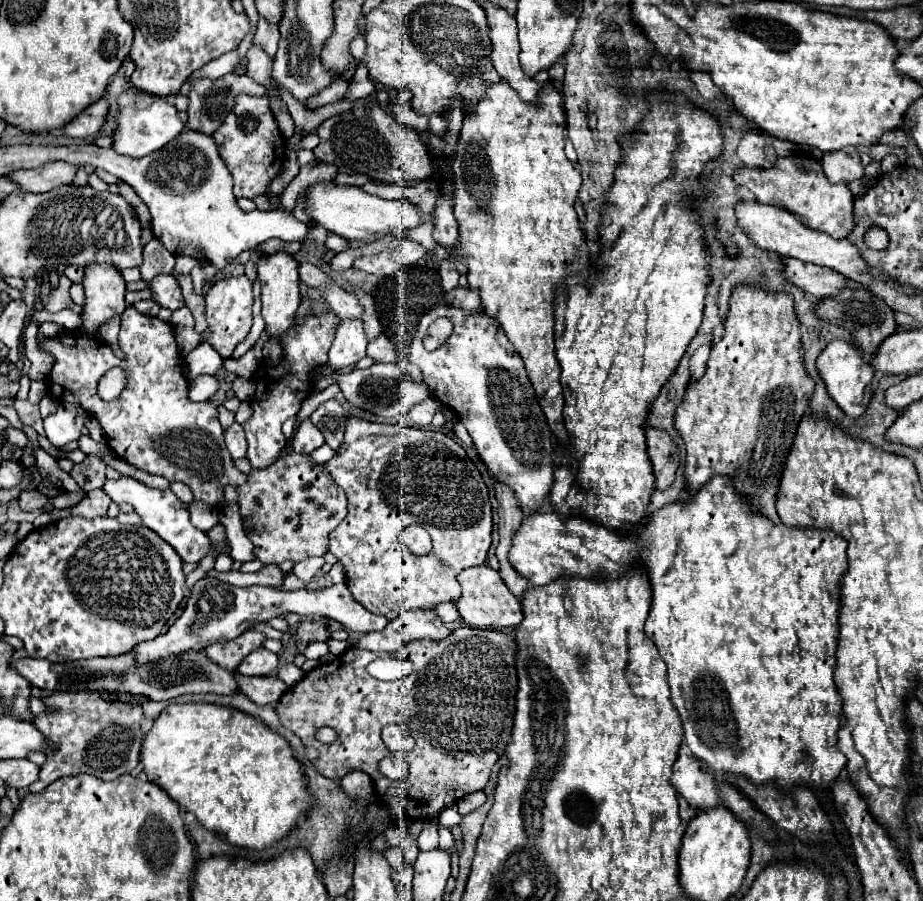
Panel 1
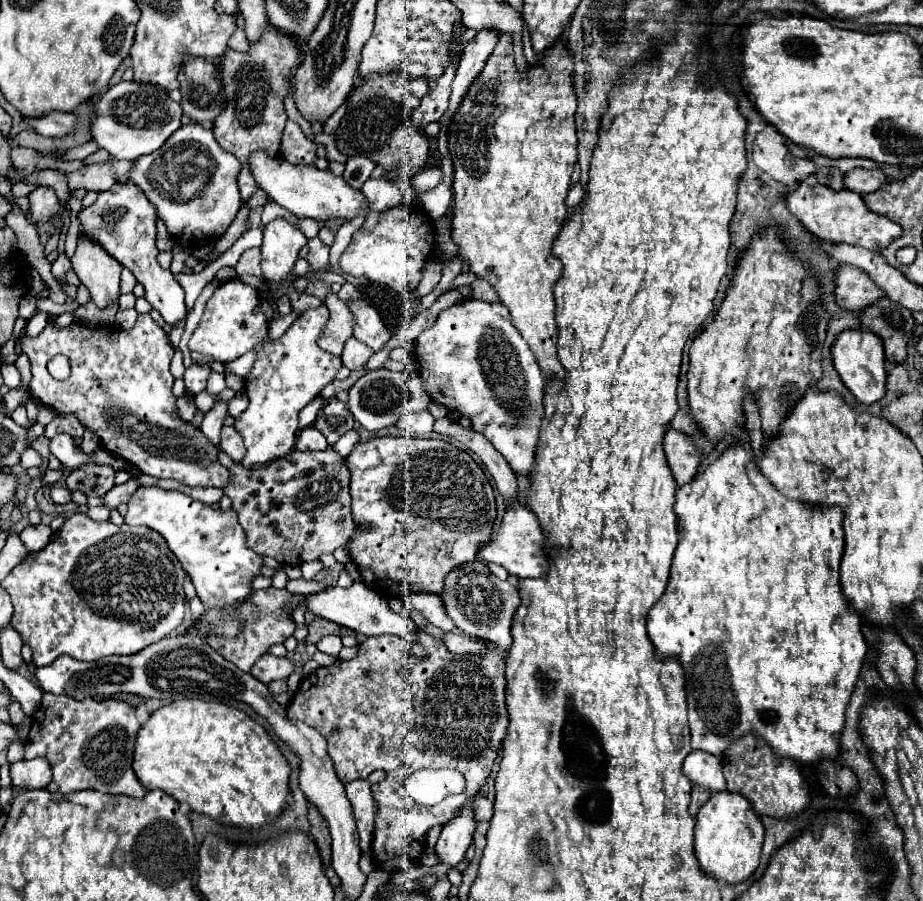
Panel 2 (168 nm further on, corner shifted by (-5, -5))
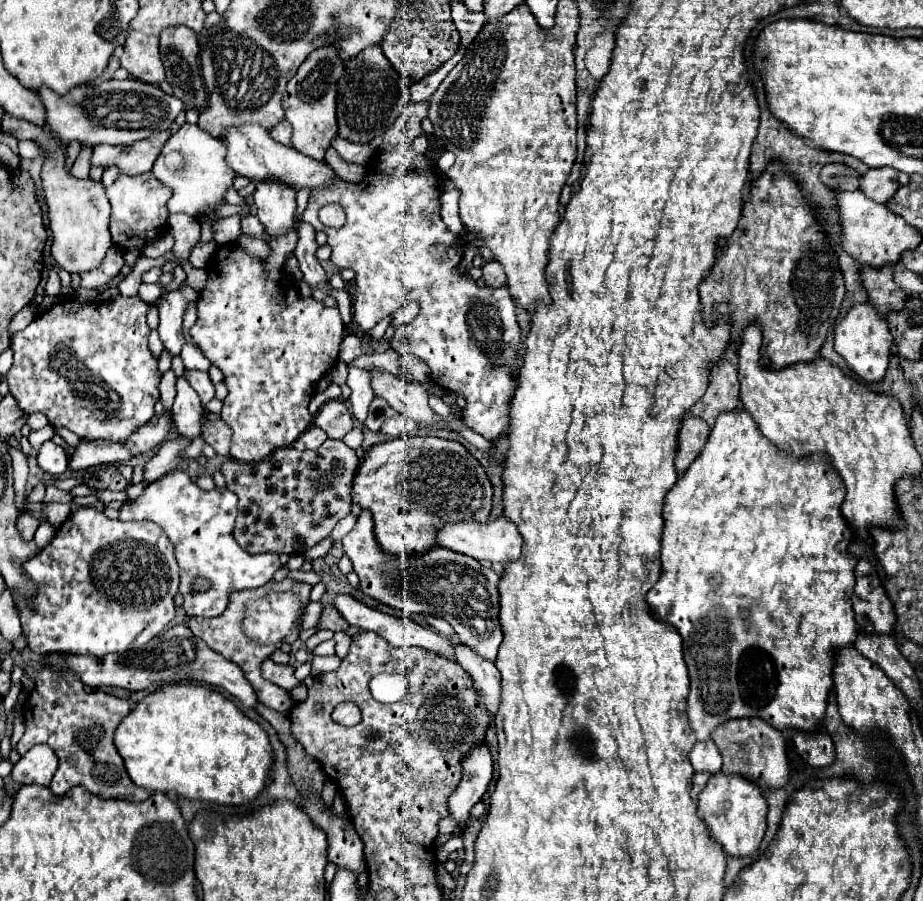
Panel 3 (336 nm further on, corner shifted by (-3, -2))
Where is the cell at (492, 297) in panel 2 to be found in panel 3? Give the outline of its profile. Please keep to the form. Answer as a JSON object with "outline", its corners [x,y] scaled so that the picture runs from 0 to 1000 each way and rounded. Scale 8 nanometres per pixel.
{"outline":[[[536,289],[536,291],[528,291],[523,295],[523,309],[528,313],[528,317],[534,317],[534,320],[541,320],[547,315],[547,302],[545,302],[545,295]]]}

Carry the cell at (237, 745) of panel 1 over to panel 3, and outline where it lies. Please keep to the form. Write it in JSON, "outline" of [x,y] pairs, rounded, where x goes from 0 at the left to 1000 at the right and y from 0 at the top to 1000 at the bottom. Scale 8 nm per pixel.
{"outline":[[[198,757],[181,759],[159,770],[125,810],[127,835],[131,837],[142,866],[164,879],[190,879],[205,888],[242,890],[242,892],[265,892],[278,886],[296,848],[294,828],[287,810],[268,797],[259,786],[244,777],[231,764],[220,759]]]}

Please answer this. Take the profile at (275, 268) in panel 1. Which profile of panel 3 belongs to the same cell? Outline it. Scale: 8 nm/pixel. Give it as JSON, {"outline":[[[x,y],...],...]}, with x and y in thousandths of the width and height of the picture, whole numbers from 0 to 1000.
{"outline":[[[276,202],[274,222],[278,229],[278,242],[287,249],[294,262],[322,253],[320,244],[320,211],[304,206],[302,202]]]}

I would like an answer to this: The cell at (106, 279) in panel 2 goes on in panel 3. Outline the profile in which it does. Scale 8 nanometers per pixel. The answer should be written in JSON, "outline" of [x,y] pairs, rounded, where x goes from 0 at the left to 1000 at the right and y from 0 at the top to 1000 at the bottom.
{"outline":[[[12,127],[3,129],[3,142],[5,149],[16,151],[18,155],[36,155],[40,158],[42,166],[47,166],[49,180],[47,180],[47,189],[44,189],[44,202],[47,202],[47,213],[49,213],[49,222],[51,222],[51,240],[53,240],[53,255],[55,255],[55,284],[60,286],[60,291],[73,300],[73,302],[94,302],[105,297],[112,286],[114,280],[120,273],[120,260],[118,260],[118,222],[114,218],[114,209],[109,206],[109,202],[101,202],[101,200],[86,200],[81,195],[77,195],[70,186],[70,178],[73,178],[73,162],[62,158],[55,147],[49,144],[49,140],[40,140],[36,135],[23,133],[23,131],[14,131]]]}

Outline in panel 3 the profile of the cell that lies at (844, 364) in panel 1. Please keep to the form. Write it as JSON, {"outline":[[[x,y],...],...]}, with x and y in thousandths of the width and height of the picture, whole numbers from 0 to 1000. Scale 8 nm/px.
{"outline":[[[944,335],[926,337],[905,364],[905,388],[915,397],[920,408],[937,424],[952,424],[959,417],[965,397],[965,384],[967,373],[963,371],[963,362],[959,353],[950,349],[950,344],[946,344]]]}

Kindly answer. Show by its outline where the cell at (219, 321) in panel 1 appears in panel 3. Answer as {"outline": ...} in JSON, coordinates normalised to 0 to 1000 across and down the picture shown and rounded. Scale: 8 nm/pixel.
{"outline":[[[270,238],[261,244],[261,260],[285,266],[291,271],[294,282],[283,291],[274,286],[259,269],[239,273],[224,295],[224,313],[213,331],[213,357],[205,371],[218,386],[222,397],[242,413],[246,426],[246,442],[239,455],[239,464],[250,473],[250,506],[261,513],[281,513],[302,497],[315,495],[337,471],[339,462],[333,451],[341,437],[343,424],[363,406],[367,382],[372,377],[372,357],[365,342],[354,342],[350,335],[326,329],[322,315],[309,306],[309,289],[320,277],[322,257],[313,255],[309,264],[291,269],[287,253],[278,246],[278,240]]]}

